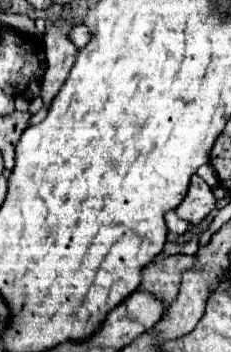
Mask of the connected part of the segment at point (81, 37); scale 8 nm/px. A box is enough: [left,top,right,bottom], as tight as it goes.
[71,25,91,49]

